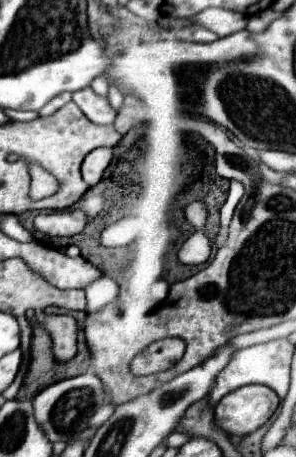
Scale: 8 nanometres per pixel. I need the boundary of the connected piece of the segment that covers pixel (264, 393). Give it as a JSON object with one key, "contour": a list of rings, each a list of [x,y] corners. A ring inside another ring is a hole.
{"contour":[[[249,384],[225,394],[215,406],[215,418],[221,430],[245,436],[265,424],[277,406],[279,396],[271,388]]]}

